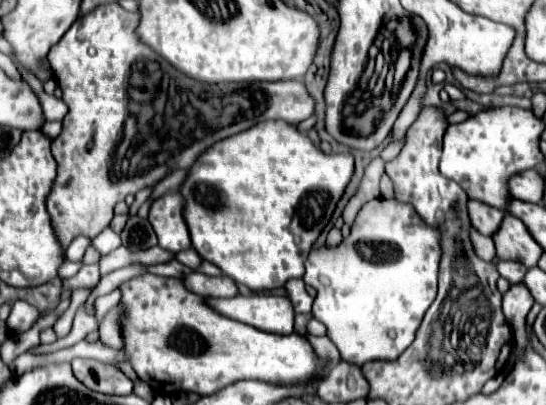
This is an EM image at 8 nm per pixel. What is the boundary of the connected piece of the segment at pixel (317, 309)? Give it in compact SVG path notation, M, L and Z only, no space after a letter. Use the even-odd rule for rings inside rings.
M371 199L369 203L365 203L361 207L361 211L357 213L355 217L355 223L351 227L351 233L347 239L343 239L337 247L319 247L319 249L313 249L309 253L309 259L305 263L305 283L315 287L317 289L317 297L315 297L315 303L313 303L313 317L317 321L321 321L325 327L327 327L327 337L337 345L339 351L383 351L383 361L391 361L391 359L397 359L415 339L415 331L417 327L421 325L421 319L425 315L425 311L429 309L429 305L433 303L435 295L437 295L437 271L439 271L439 261L441 261L441 233L439 229L423 223L423 219L417 215L417 211L409 205L409 203L401 203L397 199ZM375 323L391 323L391 329L389 327L375 327Z

